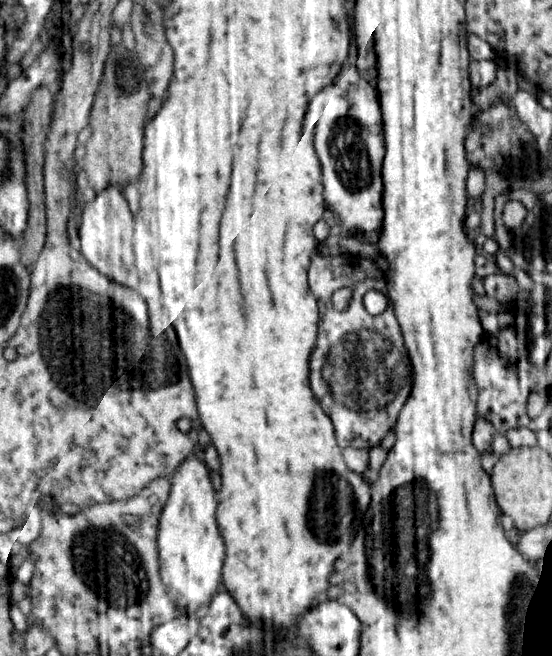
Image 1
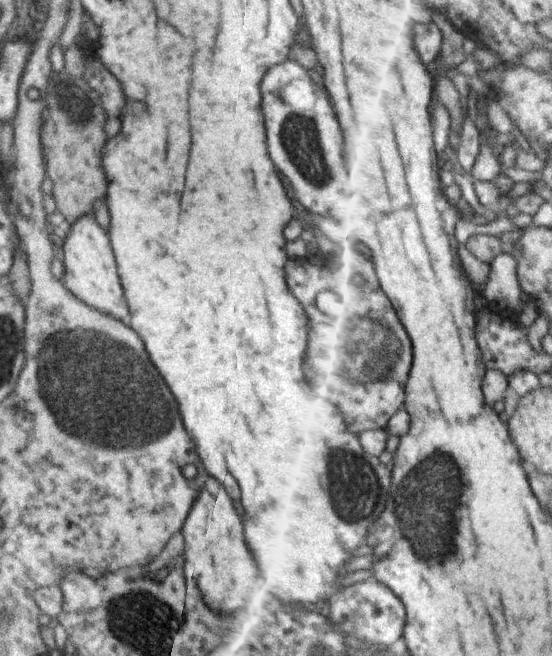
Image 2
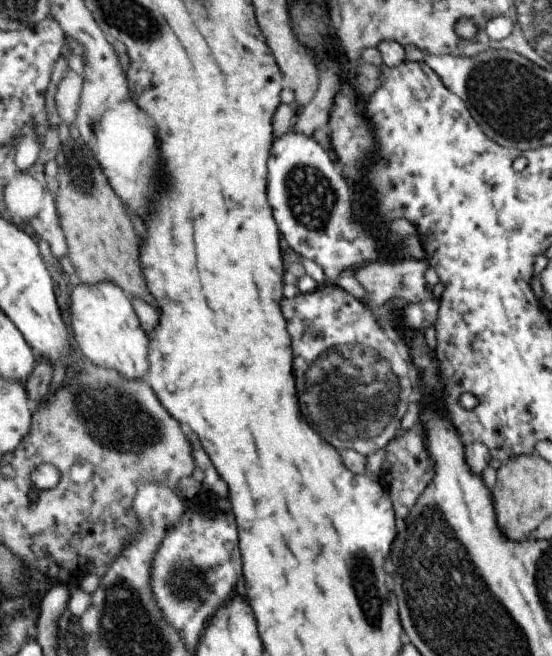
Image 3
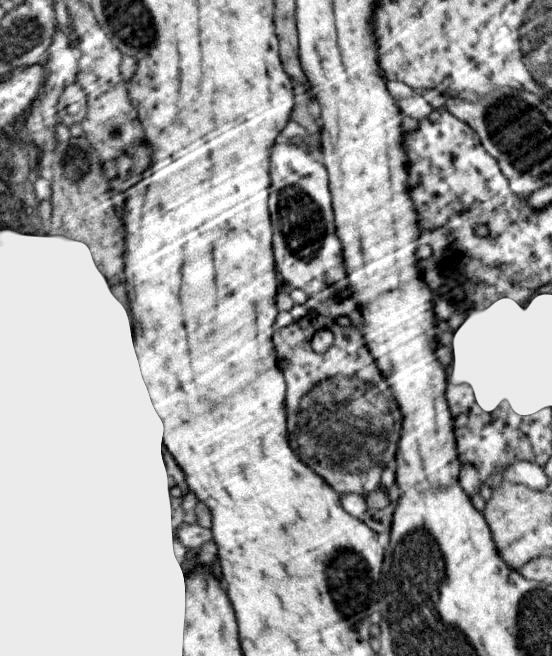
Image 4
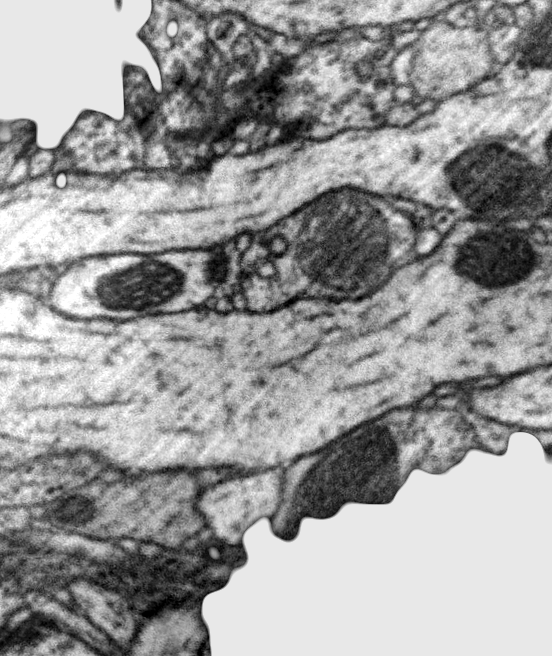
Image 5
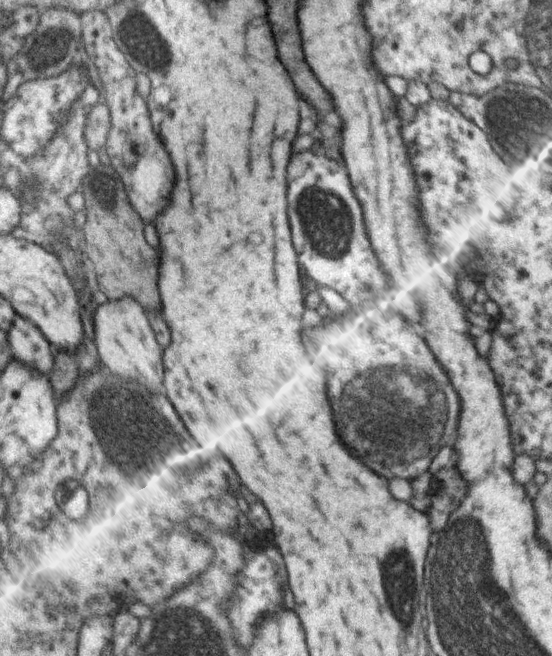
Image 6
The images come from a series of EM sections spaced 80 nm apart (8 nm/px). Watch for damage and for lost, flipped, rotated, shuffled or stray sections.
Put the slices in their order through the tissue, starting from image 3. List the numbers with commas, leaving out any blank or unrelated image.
3, 6, 4, 5, 1, 2

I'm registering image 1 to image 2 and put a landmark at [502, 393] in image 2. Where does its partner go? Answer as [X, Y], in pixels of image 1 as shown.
[494, 437]

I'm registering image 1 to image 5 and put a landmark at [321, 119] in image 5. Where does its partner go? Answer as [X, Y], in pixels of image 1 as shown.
[485, 362]

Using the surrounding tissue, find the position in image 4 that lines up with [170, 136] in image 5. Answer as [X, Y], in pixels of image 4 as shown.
[464, 242]

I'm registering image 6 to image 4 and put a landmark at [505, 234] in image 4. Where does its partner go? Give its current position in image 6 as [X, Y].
[529, 219]

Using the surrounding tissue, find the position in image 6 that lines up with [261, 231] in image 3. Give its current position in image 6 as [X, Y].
[279, 262]

